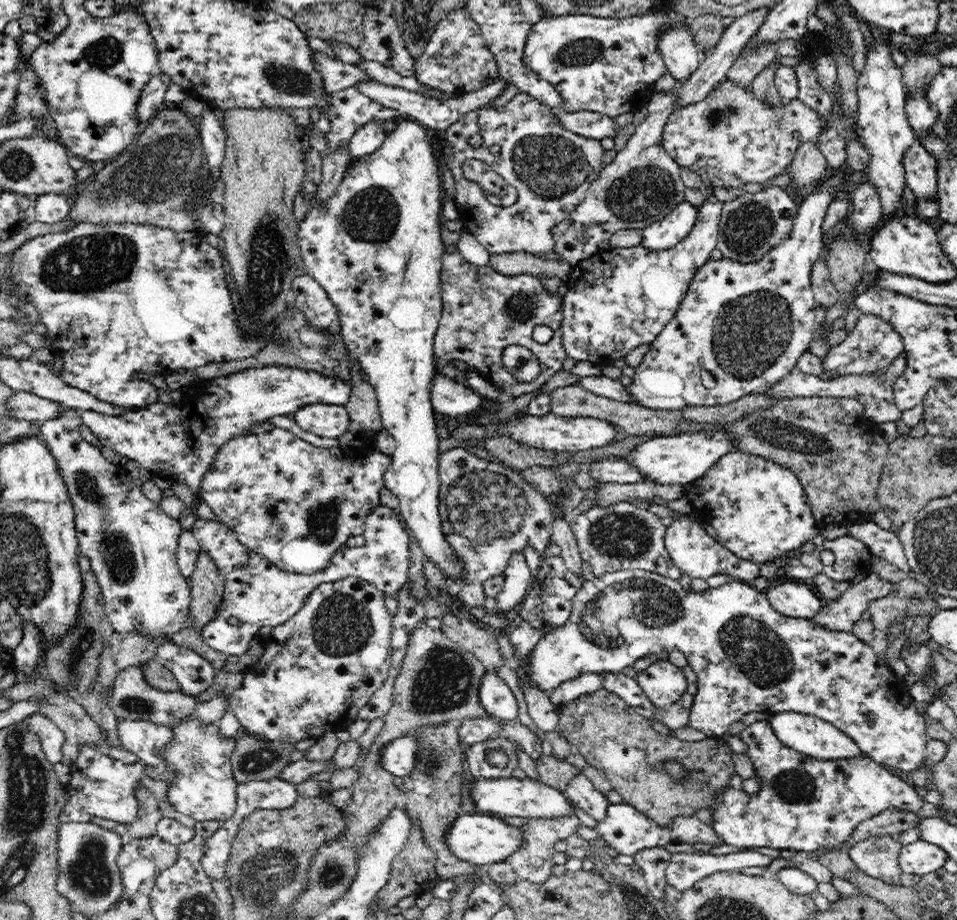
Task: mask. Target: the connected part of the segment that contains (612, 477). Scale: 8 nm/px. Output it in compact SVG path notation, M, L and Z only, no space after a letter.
M604 458L604 460L592 462L584 469L594 480L604 483L634 484L648 481L635 466L630 465L623 458Z

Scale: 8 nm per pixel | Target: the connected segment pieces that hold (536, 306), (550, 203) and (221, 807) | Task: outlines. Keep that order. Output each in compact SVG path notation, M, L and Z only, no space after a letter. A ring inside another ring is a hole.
M459 253L443 256L443 267L441 270L441 299L443 302L443 312L439 328L435 334L435 356L442 360L453 361L462 360L467 366L475 368L479 375L487 380L492 386L508 398L519 397L529 392L540 390L550 378L562 369L562 364L567 358L567 354L562 345L561 320L564 319L563 298L558 293L550 293L542 285L541 277L530 274L519 274L518 276L506 276L496 272L489 264L486 266L476 266L464 260ZM542 325L553 330L553 337L545 344L540 344L532 339L532 330L536 326ZM518 344L531 350L540 363L540 374L535 379L523 382L514 378L504 367L502 367L502 350L506 346Z
M518 93L500 110L482 107L470 111L445 129L446 138L443 142L449 142L453 146L453 157L443 158L443 168L450 169L454 175L456 183L454 202L458 207L459 219L465 224L464 230L473 235L491 254L525 251L539 255L553 252L555 241L551 230L568 218L576 206L585 200L592 182L596 181L603 170L605 150L600 141L569 132L564 126L557 124L553 115L554 109L548 108L548 105L540 104L540 101L529 94ZM474 134L480 134L482 137L482 144L477 148L468 143ZM468 159L484 161L502 176L518 192L516 204L502 208L486 201L486 196L480 191L480 187L466 179L462 166Z
M195 714L176 722L169 742L161 748L162 764L168 762L172 770L178 770L178 778L170 784L168 800L174 808L186 816L192 816L197 823L204 821L224 822L236 810L237 782L235 781L231 754L234 740L222 740L216 724L206 724Z

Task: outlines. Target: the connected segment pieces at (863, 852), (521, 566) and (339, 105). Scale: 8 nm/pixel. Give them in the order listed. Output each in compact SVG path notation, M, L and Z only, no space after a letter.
M876 835L853 844L847 853L868 876L899 885L899 854L903 845L893 835Z
M514 552L510 562L503 572L504 586L502 592L495 596L496 610L514 615L529 589L529 583L534 575L528 569L528 564L522 552Z
M350 86L350 88L332 92L330 96L330 105L326 114L330 121L330 130L325 134L328 139L327 145L329 149L325 153L330 153L339 146L348 145L356 129L359 129L366 123L376 121L377 124L383 127L384 120L403 117L399 111L386 107L383 108L380 103L373 102L369 96L362 94L357 86Z

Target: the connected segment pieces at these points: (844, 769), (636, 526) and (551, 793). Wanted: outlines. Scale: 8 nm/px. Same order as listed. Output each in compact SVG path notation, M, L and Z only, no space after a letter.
M768 721L754 722L754 724L748 726L744 731L740 732L739 737L742 739L742 742L747 744L747 751L745 753L746 756L749 756L750 760L752 761L755 774L760 782L760 791L757 794L750 796L750 794L746 794L743 790L736 790L736 788L732 787L728 788L728 790L724 790L722 795L718 794L719 801L716 802L716 805L711 808L711 827L718 836L722 837L723 842L730 844L730 846L744 849L754 846L756 846L756 848L767 846L768 848L776 848L776 850L779 851L793 848L794 850L803 850L806 853L818 850L818 848L836 848L836 846L844 844L844 842L846 842L846 840L852 836L854 828L856 828L856 826L858 826L863 820L872 818L873 816L876 816L876 814L880 814L880 812L884 812L884 810L890 808L902 809L903 811L912 811L916 813L918 810L920 810L920 808L922 808L922 805L924 805L923 798L917 794L917 789L900 779L900 777L884 769L880 763L872 760L870 755L864 754L864 756L852 757L851 759L843 758L843 760L838 761L818 760L802 754L801 752L786 746L783 742L780 742L780 739L776 737L776 734L774 731L772 731L772 726Z
M622 500L608 506L591 507L585 513L574 513L568 523L576 537L582 560L590 564L596 577L630 569L655 572L672 580L678 580L682 574L664 547L666 526L660 524L647 507Z
M515 777L503 779L477 779L472 783L470 796L476 805L477 812L488 812L496 817L520 817L523 819L541 818L541 820L558 819L574 814L576 806L558 791L539 779L516 779Z

